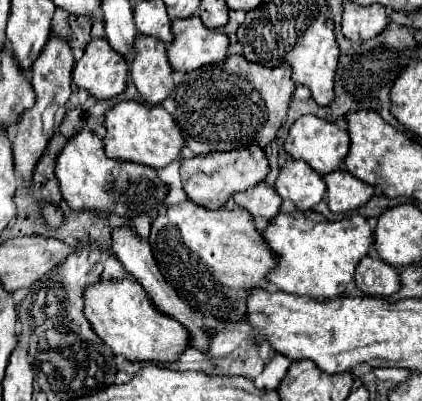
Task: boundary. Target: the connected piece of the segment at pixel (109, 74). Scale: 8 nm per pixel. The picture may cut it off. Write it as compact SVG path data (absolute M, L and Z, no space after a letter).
M95 38L87 44L85 54L73 66L73 84L85 88L97 100L115 98L125 90L125 78L129 74L129 64L117 50L105 42L105 38Z

